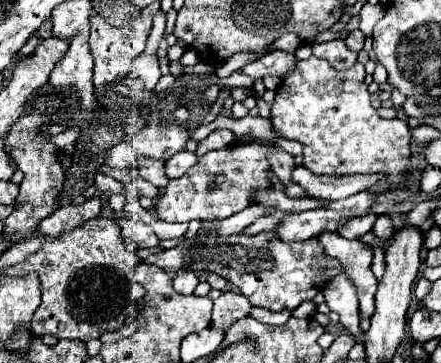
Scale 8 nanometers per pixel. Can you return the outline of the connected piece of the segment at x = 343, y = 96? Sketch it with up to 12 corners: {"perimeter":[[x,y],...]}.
{"perimeter":[[297,62],[271,108],[313,174],[409,170],[411,130],[371,106],[363,64]]}

